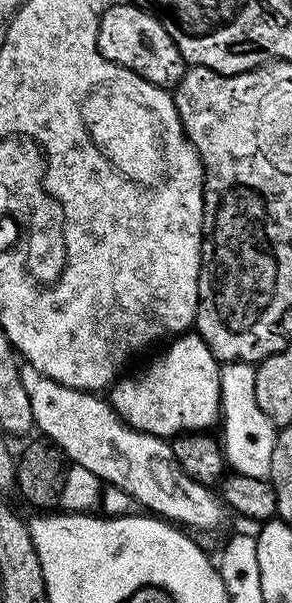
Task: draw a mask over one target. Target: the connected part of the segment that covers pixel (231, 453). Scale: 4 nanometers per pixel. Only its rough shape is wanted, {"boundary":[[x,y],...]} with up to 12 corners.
{"boundary":[[255,367],[220,369],[229,469],[269,479],[276,427],[256,404]]}

